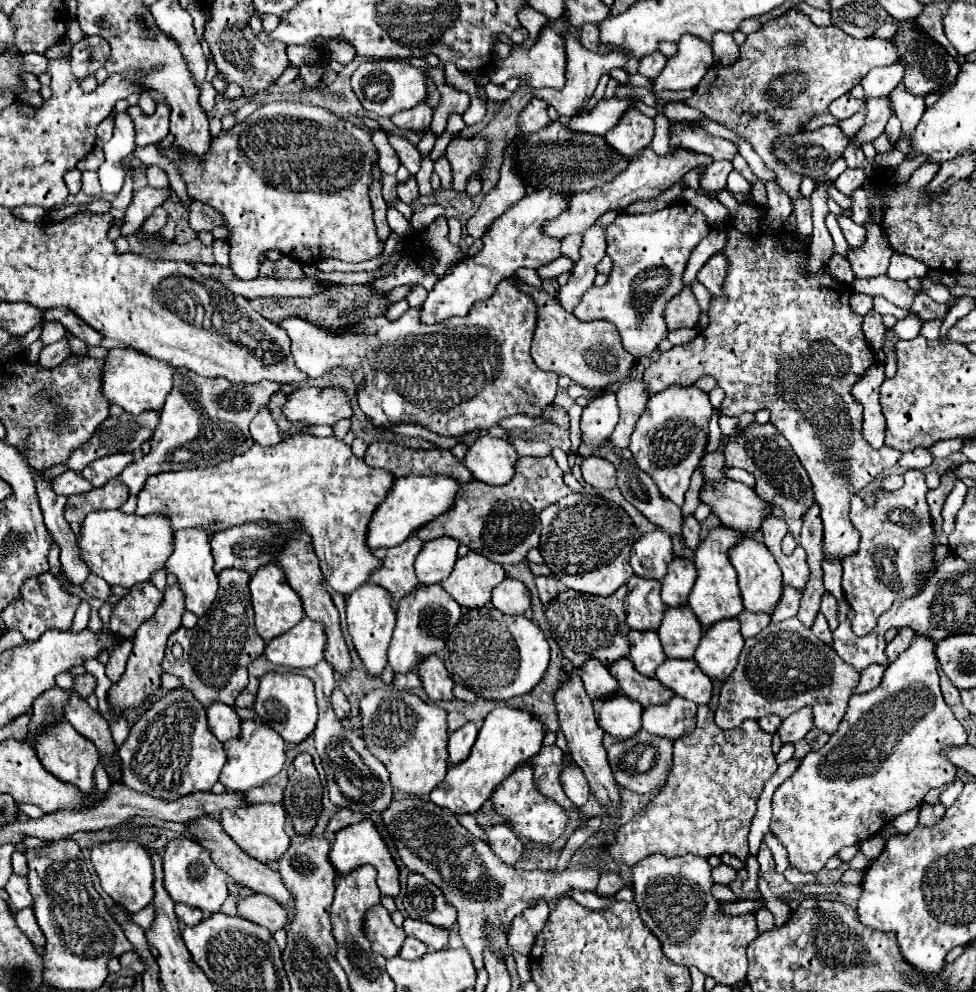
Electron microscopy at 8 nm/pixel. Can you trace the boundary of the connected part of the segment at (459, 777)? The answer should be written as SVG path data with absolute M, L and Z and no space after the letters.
M498 705L494 711L486 715L468 759L448 767L444 781L436 785L436 789L432 789L430 799L454 815L476 813L482 807L482 803L488 801L492 789L496 789L496 785L504 781L504 777L508 777L518 765L526 763L540 751L544 735L546 735L544 723L532 713L524 709Z

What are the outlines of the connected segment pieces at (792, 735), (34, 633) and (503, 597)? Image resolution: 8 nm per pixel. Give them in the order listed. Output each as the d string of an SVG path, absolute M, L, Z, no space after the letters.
M800 709L792 713L790 717L782 719L782 725L778 727L778 735L782 743L796 743L806 737L806 733L812 729L812 709Z
M44 573L34 579L28 579L22 585L22 597L18 601L10 603L2 611L2 619L8 629L18 629L26 637L26 641L38 641L40 635L46 633L48 629L58 629L58 631L68 629L72 625L72 617L74 617L78 605L80 605L80 597L70 595L62 587L60 579L54 579L52 575Z
M506 577L500 585L494 587L492 603L502 613L524 615L530 609L530 591L522 581Z

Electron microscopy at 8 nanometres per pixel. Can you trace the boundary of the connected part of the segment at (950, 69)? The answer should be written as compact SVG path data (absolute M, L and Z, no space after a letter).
M900 21L896 25L898 25L896 35L890 41L898 47L898 63L904 65L902 83L908 89L908 93L926 95L930 91L948 91L954 85L956 75L960 71L954 57L950 57L942 45L938 45L932 37L928 37L922 31L922 27L916 25L916 21Z

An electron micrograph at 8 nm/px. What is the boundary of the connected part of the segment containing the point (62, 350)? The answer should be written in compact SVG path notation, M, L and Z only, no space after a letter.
M60 339L58 343L52 343L52 345L46 345L40 353L40 363L44 367L54 367L54 365L60 365L68 355L72 353L70 345L68 345L68 339Z

